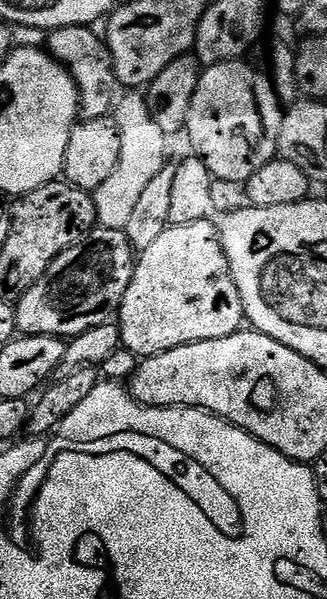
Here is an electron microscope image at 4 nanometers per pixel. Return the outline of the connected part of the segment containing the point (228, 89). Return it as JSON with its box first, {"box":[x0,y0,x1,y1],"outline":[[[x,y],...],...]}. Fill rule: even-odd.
{"box":[186,59,284,185],"outline":[[[243,59],[227,60],[221,64],[207,65],[200,73],[198,90],[194,90],[194,98],[190,102],[190,114],[186,125],[188,144],[193,148],[195,159],[206,166],[206,170],[217,181],[225,180],[228,184],[247,185],[248,179],[266,162],[277,159],[280,147],[280,131],[284,121],[284,112],[276,90],[267,75],[264,76],[256,68],[244,64]]]}

